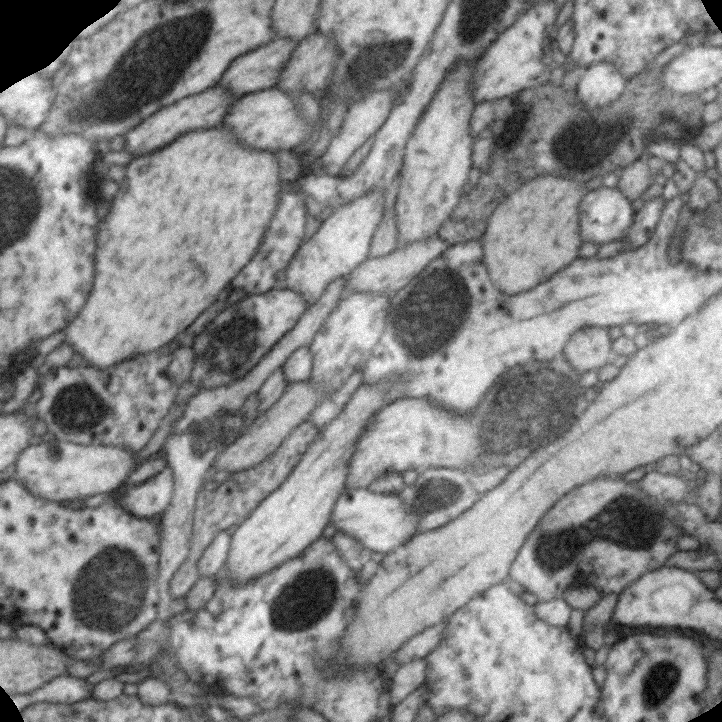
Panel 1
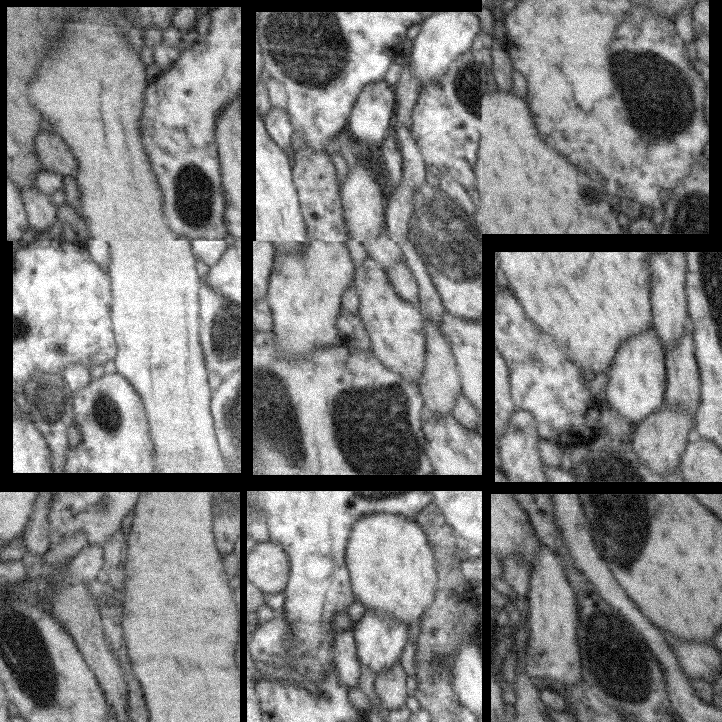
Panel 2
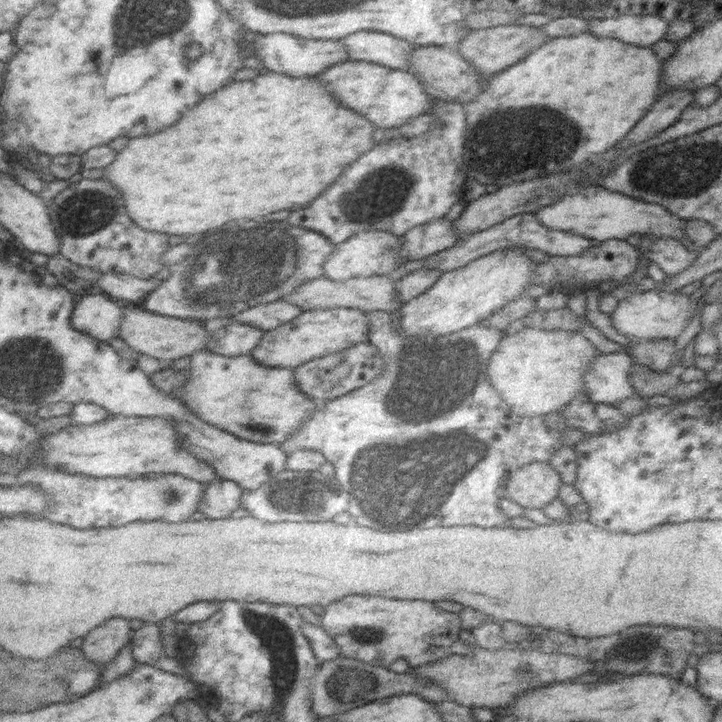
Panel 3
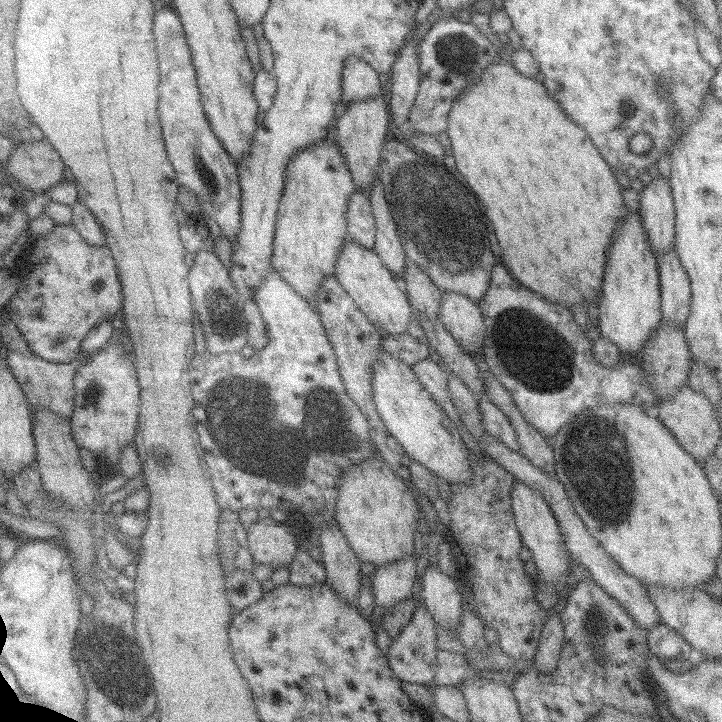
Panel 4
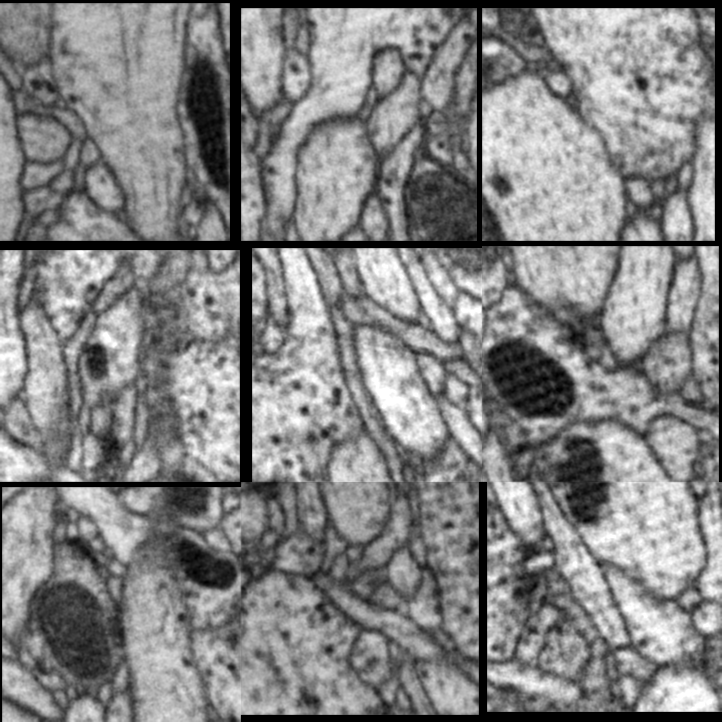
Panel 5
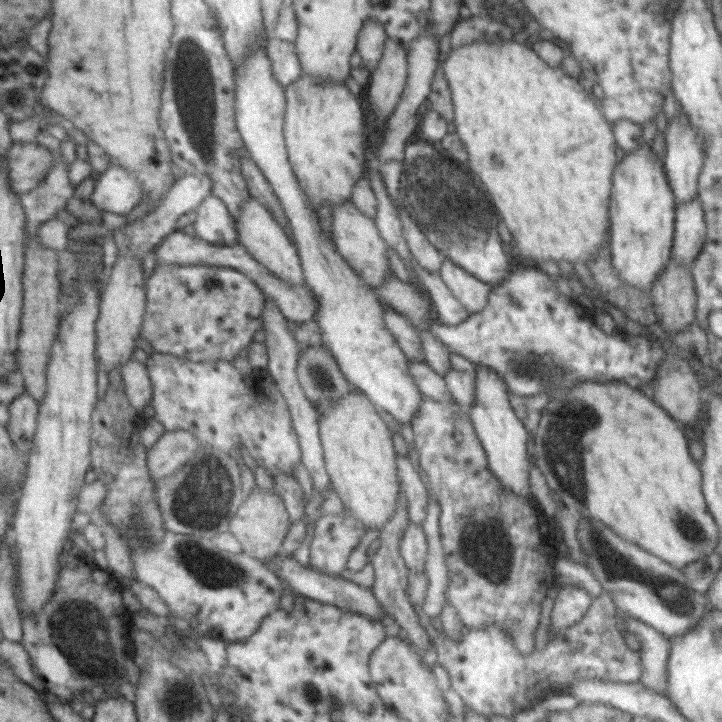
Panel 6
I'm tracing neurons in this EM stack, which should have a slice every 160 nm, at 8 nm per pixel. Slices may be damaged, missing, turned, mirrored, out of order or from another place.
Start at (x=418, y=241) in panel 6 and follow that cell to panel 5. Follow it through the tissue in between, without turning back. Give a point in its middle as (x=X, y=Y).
(x=444, y=285)

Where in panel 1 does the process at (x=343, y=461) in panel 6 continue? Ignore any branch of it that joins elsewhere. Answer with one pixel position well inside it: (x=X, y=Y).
(x=534, y=233)

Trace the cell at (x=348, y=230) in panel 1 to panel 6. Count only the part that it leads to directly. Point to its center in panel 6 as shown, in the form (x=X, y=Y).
(x=473, y=294)

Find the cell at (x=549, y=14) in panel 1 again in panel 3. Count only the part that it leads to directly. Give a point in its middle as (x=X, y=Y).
(x=597, y=214)

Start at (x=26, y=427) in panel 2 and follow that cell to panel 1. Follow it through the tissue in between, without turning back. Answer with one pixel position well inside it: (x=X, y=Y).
(x=665, y=595)

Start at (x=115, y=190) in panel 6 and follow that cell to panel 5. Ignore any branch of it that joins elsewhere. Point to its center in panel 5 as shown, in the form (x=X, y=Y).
(x=102, y=185)

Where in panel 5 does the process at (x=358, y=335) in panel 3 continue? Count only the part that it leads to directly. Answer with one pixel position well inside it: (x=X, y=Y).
(x=385, y=281)

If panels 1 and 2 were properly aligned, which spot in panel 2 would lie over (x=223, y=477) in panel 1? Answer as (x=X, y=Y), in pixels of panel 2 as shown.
(x=344, y=195)

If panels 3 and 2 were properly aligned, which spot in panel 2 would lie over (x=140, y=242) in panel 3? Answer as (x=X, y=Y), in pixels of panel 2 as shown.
(x=457, y=134)

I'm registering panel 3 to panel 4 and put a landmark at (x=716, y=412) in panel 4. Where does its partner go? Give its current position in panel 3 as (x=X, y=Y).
(x=470, y=19)

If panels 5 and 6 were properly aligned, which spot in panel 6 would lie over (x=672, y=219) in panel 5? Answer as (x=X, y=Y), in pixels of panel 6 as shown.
(x=667, y=188)

